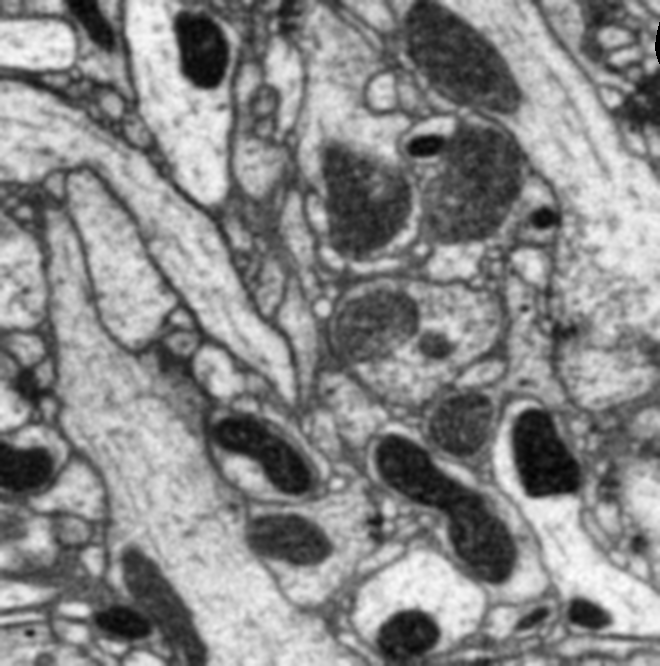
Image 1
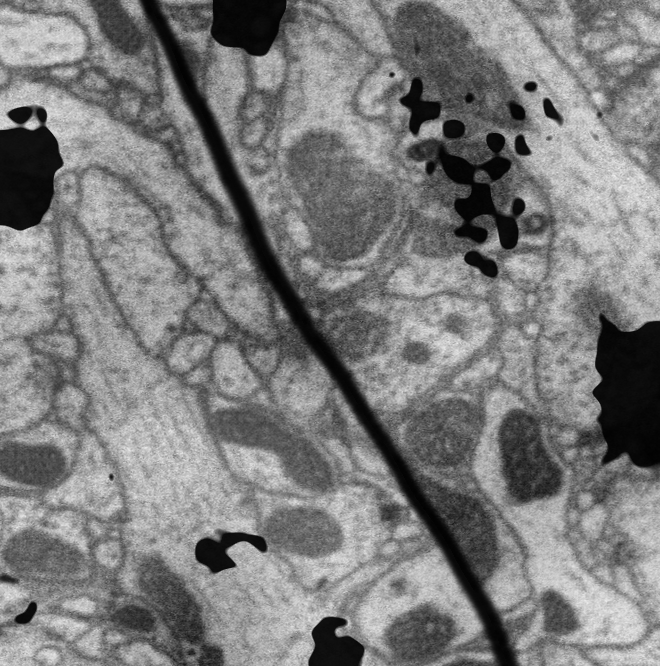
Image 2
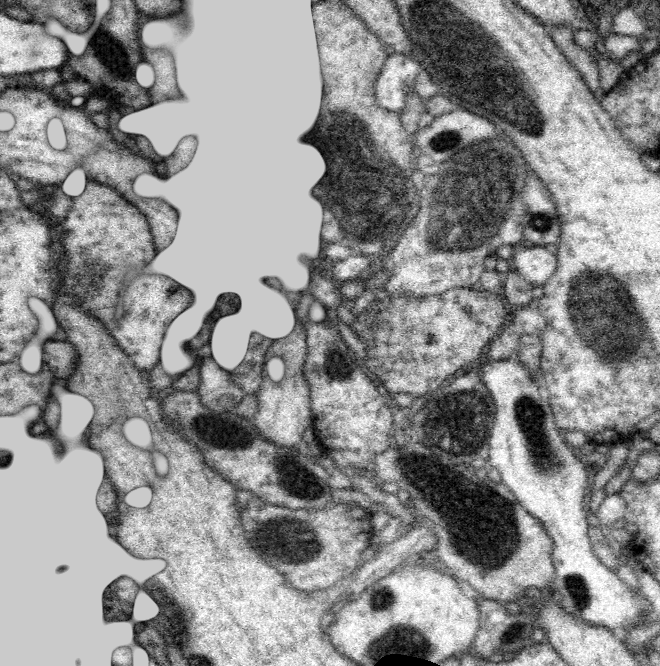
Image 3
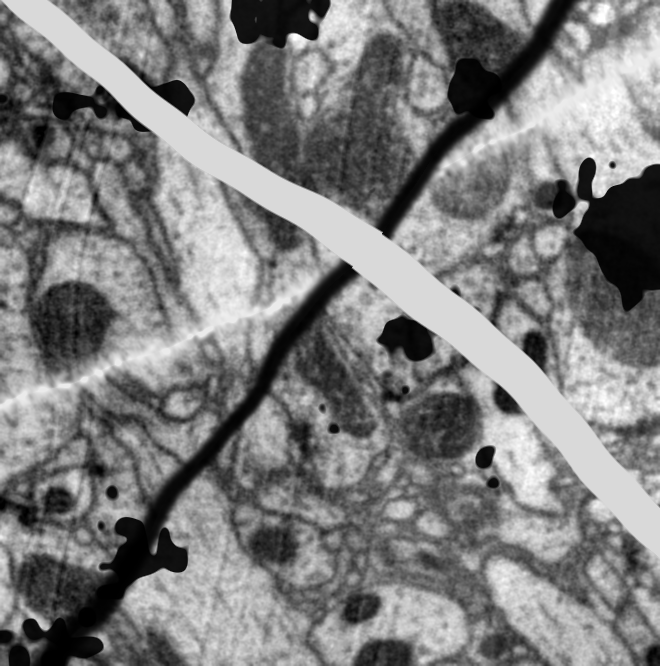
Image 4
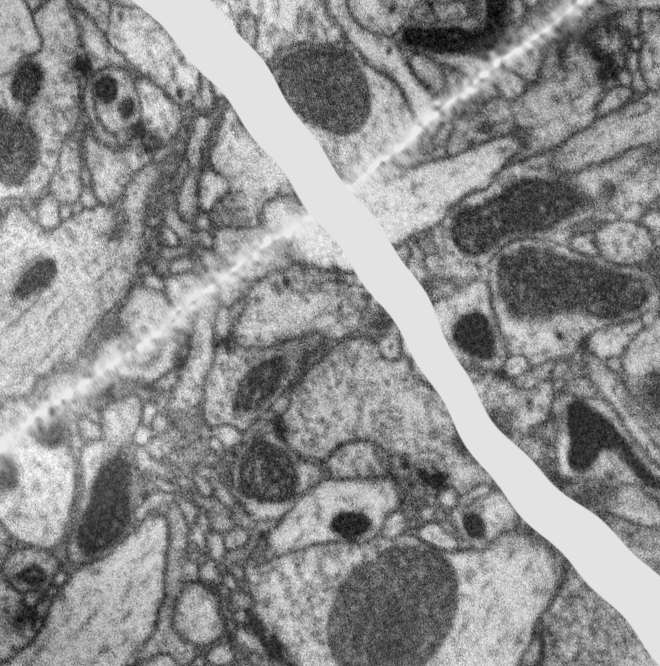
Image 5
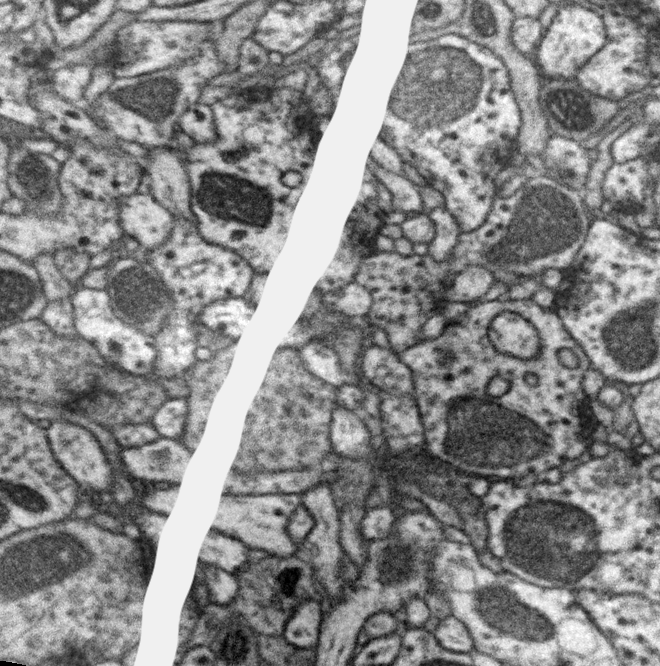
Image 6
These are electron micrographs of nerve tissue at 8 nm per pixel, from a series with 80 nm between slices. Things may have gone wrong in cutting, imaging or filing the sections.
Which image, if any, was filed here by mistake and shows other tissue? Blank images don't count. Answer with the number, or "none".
6

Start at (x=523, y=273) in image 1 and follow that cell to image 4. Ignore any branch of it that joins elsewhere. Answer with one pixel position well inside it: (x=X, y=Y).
(x=548, y=243)

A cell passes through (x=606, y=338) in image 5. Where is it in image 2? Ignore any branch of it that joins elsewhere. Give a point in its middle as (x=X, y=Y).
(x=371, y=98)

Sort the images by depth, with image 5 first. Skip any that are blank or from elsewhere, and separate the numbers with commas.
5, 4, 3, 2, 1

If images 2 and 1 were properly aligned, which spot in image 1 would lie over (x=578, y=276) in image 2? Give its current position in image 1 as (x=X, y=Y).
(x=583, y=273)

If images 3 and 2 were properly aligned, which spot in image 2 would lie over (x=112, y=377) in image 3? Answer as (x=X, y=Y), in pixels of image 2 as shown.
(x=127, y=369)

